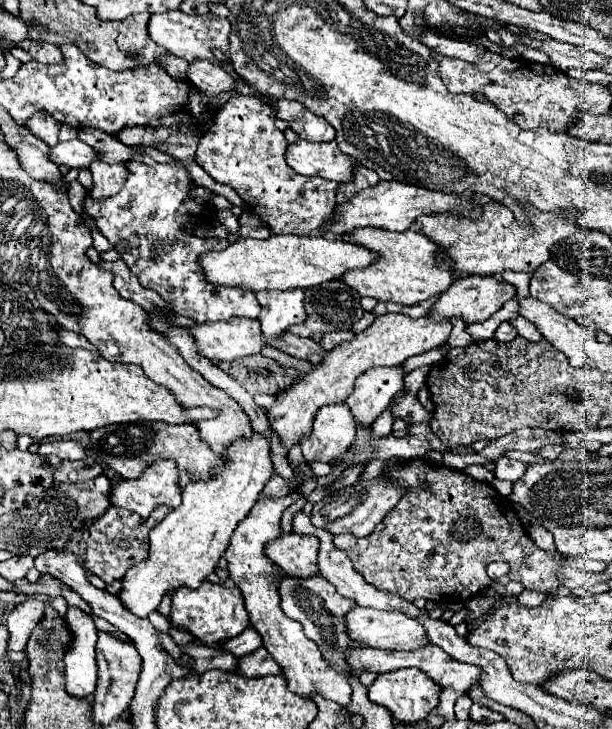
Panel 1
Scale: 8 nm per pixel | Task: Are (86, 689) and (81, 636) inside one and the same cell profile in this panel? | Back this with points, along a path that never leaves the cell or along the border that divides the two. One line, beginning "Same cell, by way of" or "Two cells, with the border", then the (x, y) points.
Same cell, by way of (85, 663)

